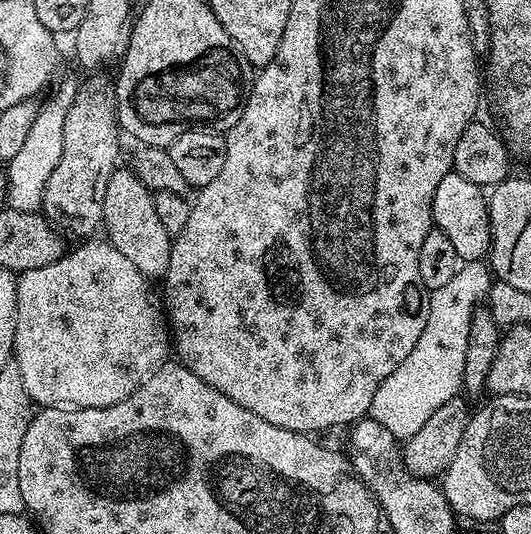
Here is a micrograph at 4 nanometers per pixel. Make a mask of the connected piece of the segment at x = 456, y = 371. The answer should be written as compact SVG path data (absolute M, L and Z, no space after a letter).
M476 259L470 263L462 262L455 277L451 277L447 285L428 292L427 325L423 325L423 334L420 335L419 341L415 341L415 349L407 353L407 361L403 361L403 365L399 365L399 369L395 369L395 373L391 373L391 377L387 377L383 385L379 385L379 389L375 389L375 397L369 406L372 419L383 425L383 429L387 429L387 433L391 433L394 439L404 441L415 437L415 433L419 433L423 425L431 422L431 413L435 413L435 409L445 407L447 401L462 394L463 361L467 361L467 341L471 333L473 313L486 302L490 286L490 268L482 260Z

